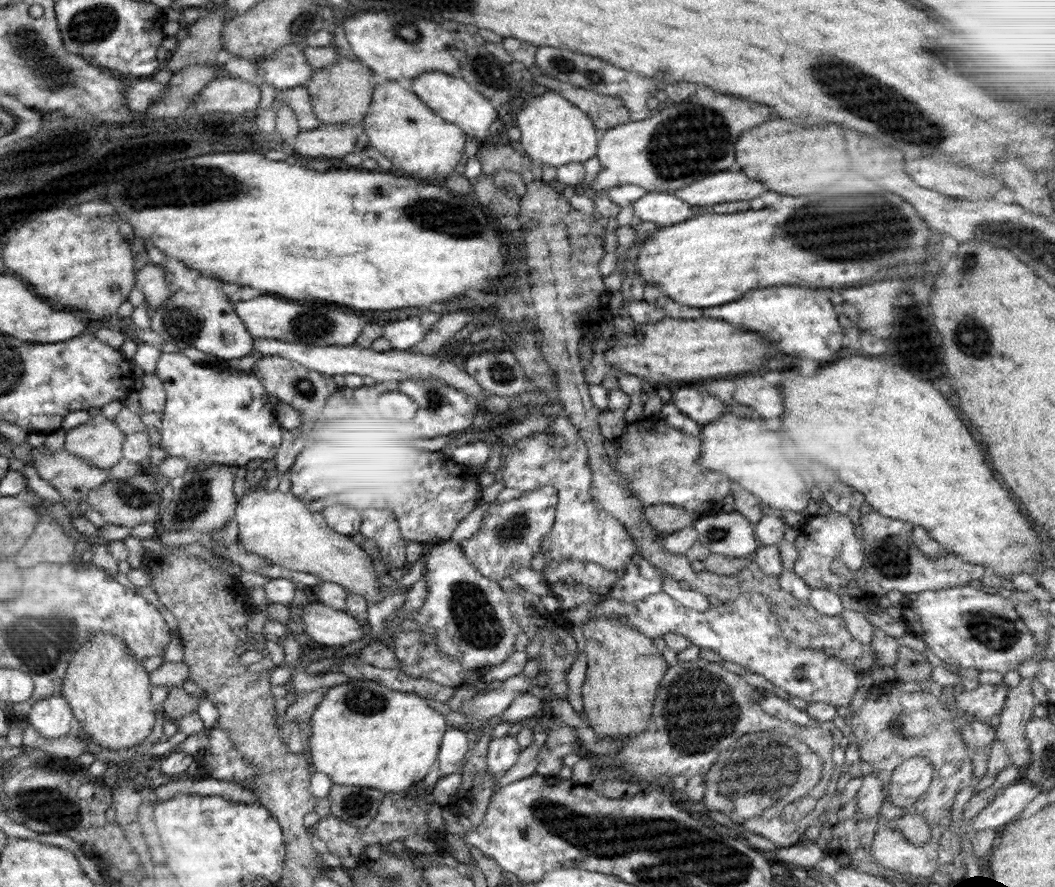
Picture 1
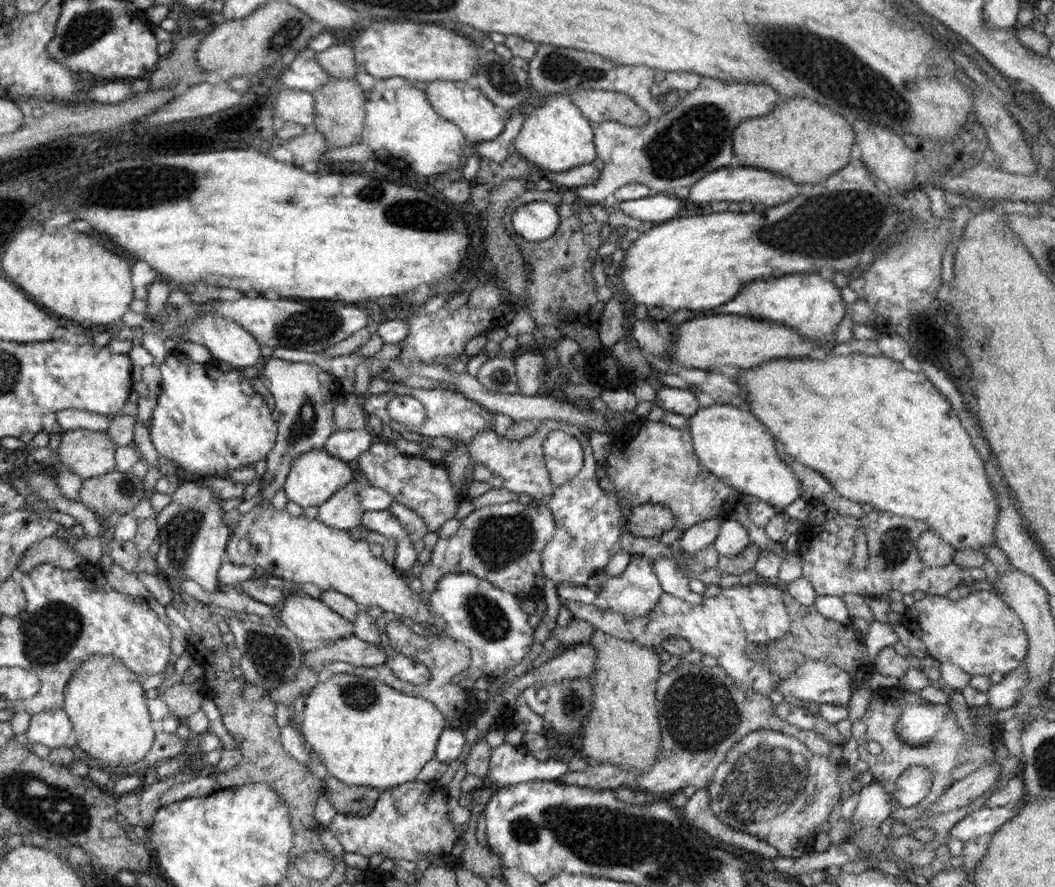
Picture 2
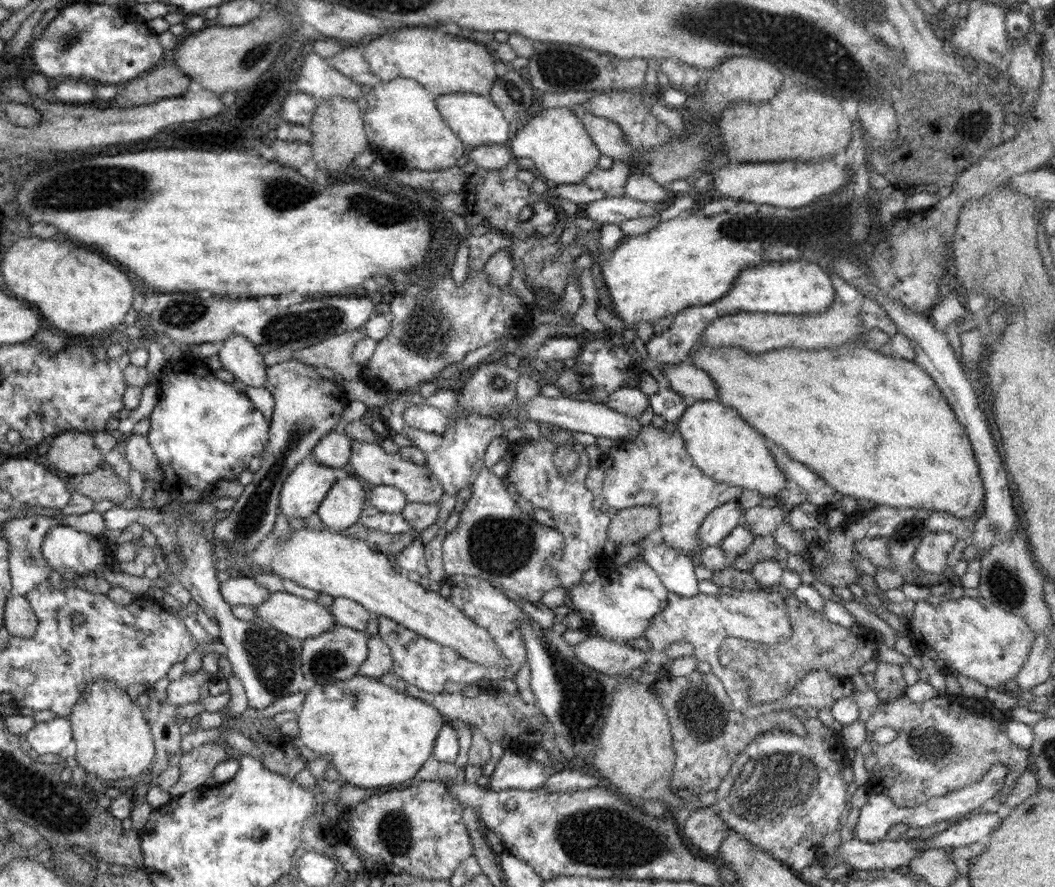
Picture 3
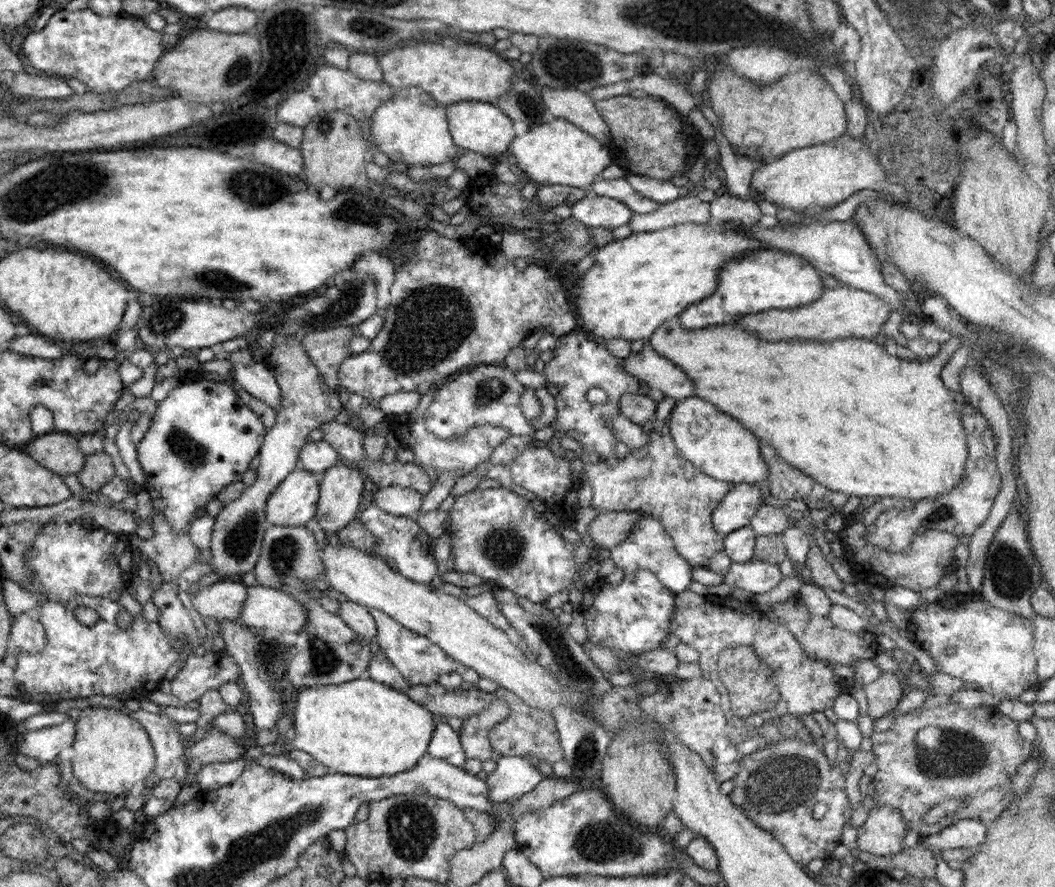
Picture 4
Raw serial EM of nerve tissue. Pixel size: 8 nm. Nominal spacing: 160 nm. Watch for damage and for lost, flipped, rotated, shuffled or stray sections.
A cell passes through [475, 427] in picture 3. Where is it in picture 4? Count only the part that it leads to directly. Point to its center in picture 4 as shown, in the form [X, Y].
[461, 457]

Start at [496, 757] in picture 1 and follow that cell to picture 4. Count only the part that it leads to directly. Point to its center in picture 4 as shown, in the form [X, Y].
[514, 778]

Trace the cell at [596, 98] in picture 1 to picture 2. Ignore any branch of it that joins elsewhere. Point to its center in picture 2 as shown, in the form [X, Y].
[598, 107]

